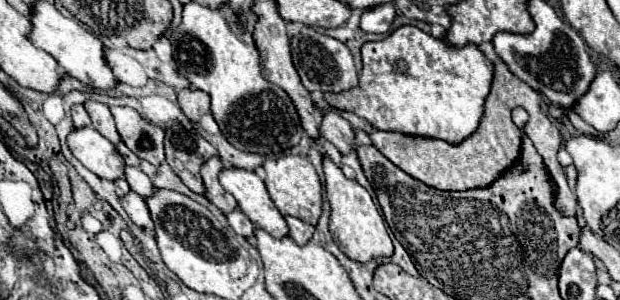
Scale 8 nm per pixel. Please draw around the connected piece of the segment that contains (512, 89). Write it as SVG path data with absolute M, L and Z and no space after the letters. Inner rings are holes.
M494 62L494 80L490 94L486 98L486 112L484 118L478 126L478 130L466 138L462 144L448 144L444 140L430 140L430 138L416 138L416 136L406 136L398 132L382 132L374 130L370 134L374 146L400 170L410 174L412 178L438 188L438 190L470 190L470 188L486 188L492 182L496 182L502 172L506 172L514 162L520 160L520 150L522 150L522 136L528 136L538 154L542 156L550 178L556 182L556 196L554 196L554 206L562 216L576 216L578 214L578 202L576 194L568 188L566 184L566 174L562 166L556 160L556 152L562 144L562 136L558 128L552 126L548 116L540 108L542 98L536 90L532 90L528 84L520 82L518 78L512 78L508 74L508 68L504 62ZM512 108L524 108L528 112L528 122L524 128L518 128L512 122Z

